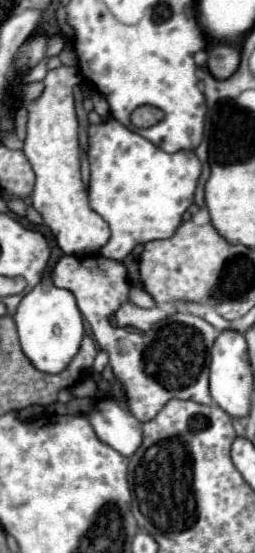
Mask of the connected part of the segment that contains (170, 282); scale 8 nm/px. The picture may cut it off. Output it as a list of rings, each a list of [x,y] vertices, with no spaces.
[[[193,219],[183,221],[173,237],[145,243],[139,261],[139,273],[145,291],[157,301],[157,307],[141,309],[133,303],[125,303],[115,313],[117,325],[147,331],[153,323],[177,313],[181,299],[191,299],[191,301],[207,299],[217,287],[219,273],[223,269],[225,259],[229,257],[229,247],[231,245],[217,233],[213,225],[197,225]]]

